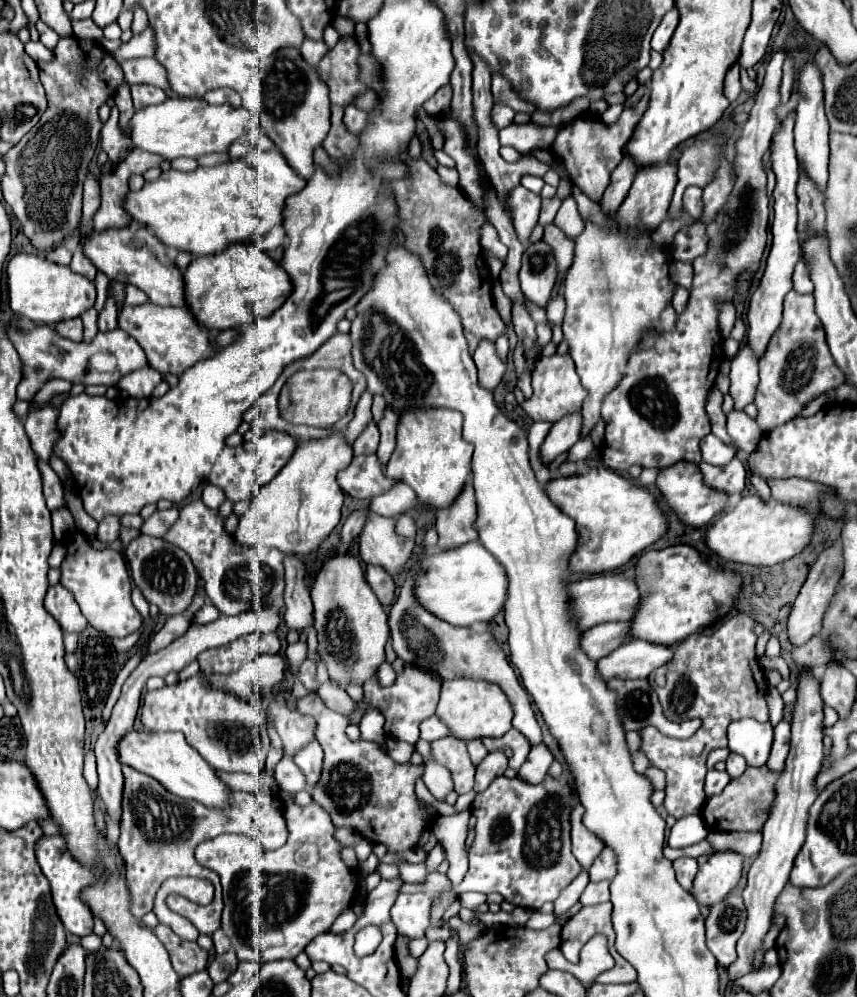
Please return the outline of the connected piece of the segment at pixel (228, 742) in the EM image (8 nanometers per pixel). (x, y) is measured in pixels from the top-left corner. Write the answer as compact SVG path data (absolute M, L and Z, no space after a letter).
M202 674L148 692L140 708L140 720L150 732L182 732L190 746L194 746L202 758L220 772L260 774L266 768L266 756L270 752L266 712L256 700L248 702L234 698L230 692L212 688L204 682Z

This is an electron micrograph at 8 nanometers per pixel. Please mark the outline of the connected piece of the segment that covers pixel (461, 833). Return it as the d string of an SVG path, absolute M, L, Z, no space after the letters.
M464 810L454 816L438 816L432 824L434 834L442 842L449 861L447 877L449 880L463 880L468 871L468 848L466 848L466 836L468 836L468 820L470 810Z

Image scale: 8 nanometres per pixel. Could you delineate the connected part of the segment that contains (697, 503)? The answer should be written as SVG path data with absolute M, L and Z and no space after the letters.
M678 462L674 466L668 466L666 470L660 472L656 484L658 484L660 492L664 494L668 506L676 512L676 516L684 524L694 526L694 528L710 524L714 518L718 518L718 514L722 514L722 510L728 504L728 494L722 494L722 492L706 486L702 472L696 470L696 464L690 464L690 462Z

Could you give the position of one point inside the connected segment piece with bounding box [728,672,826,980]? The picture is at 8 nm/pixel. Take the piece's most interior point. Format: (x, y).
(784, 831)

